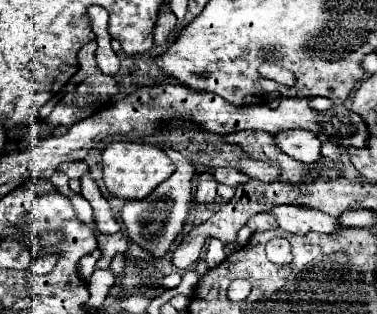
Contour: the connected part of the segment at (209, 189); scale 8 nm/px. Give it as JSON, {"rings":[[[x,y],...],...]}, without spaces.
{"rings":[[[200,175],[198,177],[198,189],[196,189],[196,197],[194,197],[194,203],[196,205],[210,205],[216,197],[216,187],[218,183],[208,177],[208,175]]]}

